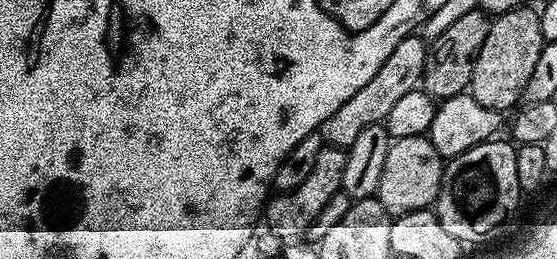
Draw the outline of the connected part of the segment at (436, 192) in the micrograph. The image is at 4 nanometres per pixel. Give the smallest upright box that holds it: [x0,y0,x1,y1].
[376,136,445,217]

